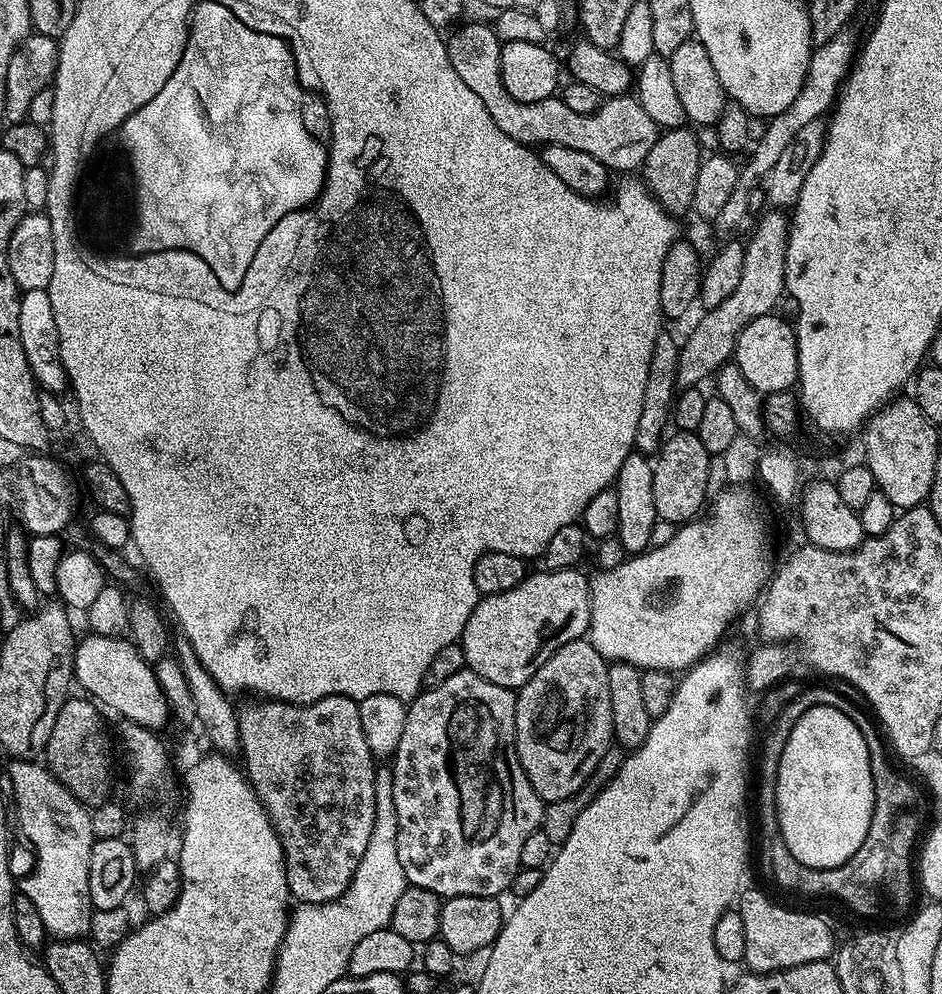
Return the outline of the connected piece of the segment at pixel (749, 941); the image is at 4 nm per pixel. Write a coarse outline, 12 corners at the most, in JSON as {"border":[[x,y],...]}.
{"border":[[738,896],[743,963],[780,972],[833,955],[832,928],[812,912]]}

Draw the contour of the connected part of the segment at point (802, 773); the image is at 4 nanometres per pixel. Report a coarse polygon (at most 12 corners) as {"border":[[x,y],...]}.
{"border":[[834,706],[775,761],[779,839],[842,866],[874,814],[870,750]]}

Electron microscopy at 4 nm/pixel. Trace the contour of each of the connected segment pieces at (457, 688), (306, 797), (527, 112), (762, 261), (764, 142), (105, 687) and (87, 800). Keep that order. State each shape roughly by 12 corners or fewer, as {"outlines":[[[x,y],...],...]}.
{"outlines":[[[465,670],[407,705],[398,862],[507,893],[546,807],[516,692]],[[349,696],[239,709],[300,904],[337,900],[378,764]],[[495,27],[446,40],[458,78],[502,134],[639,169],[662,129],[632,94],[574,114],[518,102],[500,81]],[[759,217],[742,278],[679,345],[677,389],[733,359],[738,334],[785,295],[790,220]],[[852,30],[815,45],[798,97],[769,117],[716,216],[722,232],[749,215],[802,126],[831,113],[858,55]],[[88,634],[75,683],[143,728],[170,720],[156,669],[131,639]],[[91,699],[58,710],[43,759],[93,810],[109,803],[112,744]]]}

